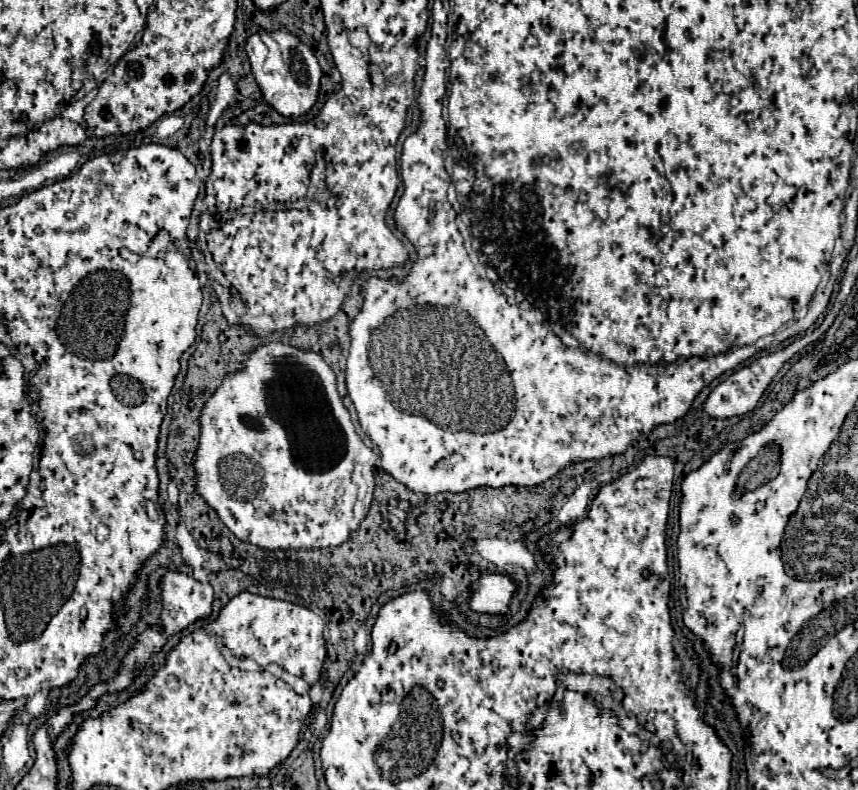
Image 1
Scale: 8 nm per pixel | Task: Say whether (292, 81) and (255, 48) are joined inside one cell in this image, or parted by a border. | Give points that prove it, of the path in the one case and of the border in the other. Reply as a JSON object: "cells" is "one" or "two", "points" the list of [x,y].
{"cells":"one","points":[[288,88],[264,78]]}

